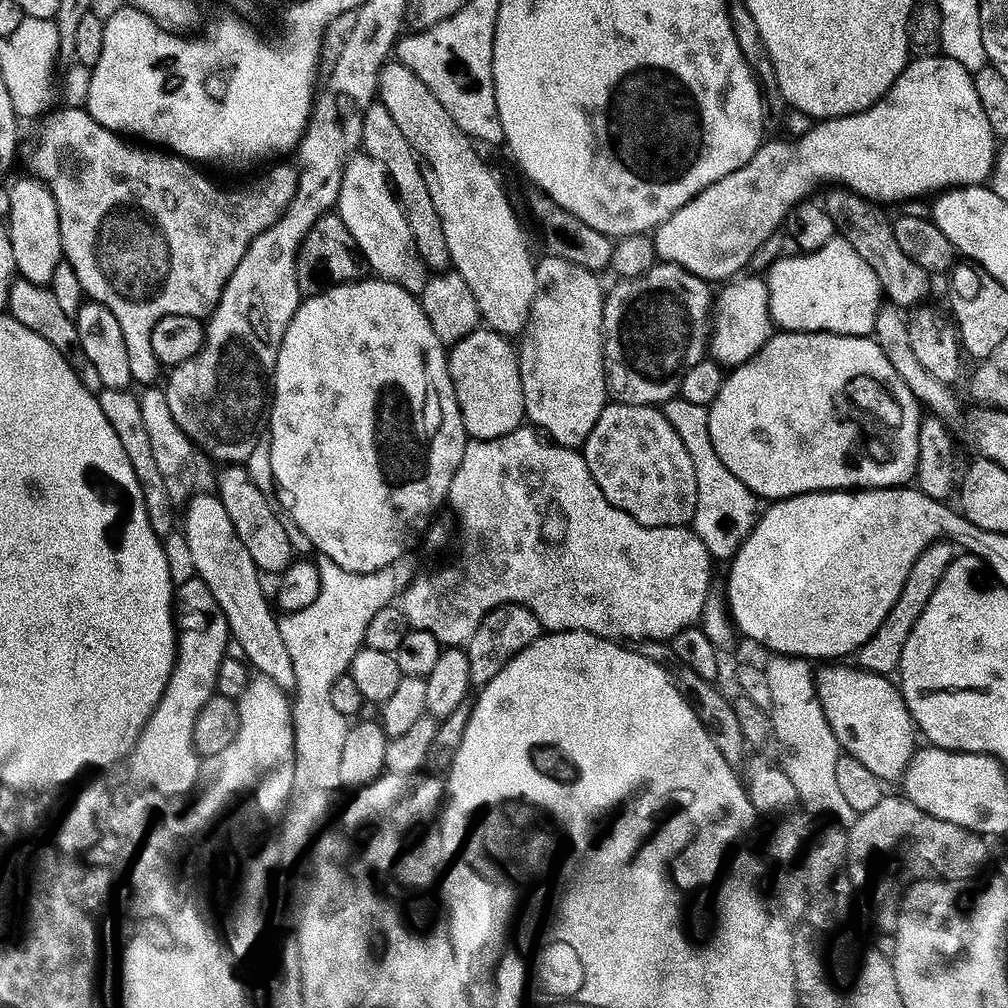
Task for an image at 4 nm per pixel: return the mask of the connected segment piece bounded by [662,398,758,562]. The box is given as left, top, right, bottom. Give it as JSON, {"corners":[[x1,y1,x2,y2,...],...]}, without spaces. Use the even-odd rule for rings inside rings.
{"corners":[[673,398,662,404,662,411,670,426,674,426,678,438,682,438,682,446,686,446,690,462,694,462,694,482,698,482,698,498,690,527,698,538,702,538,713,561,731,561,756,524,758,498,741,480,730,474,722,458,718,458,718,453,714,451,714,442,710,442,707,408,697,406,695,402]]}

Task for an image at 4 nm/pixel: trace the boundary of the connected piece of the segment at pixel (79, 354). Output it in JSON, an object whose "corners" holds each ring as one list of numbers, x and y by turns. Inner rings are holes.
{"corners":[[13,279,6,311,18,322,22,322,26,330,34,330,34,334,42,334,42,338,46,338,46,342,50,342,50,346,54,346,54,350,58,350,58,354,66,358,74,374,78,374,78,382,82,382,86,390,99,393,104,388,102,378,98,378,98,369,91,364,90,358,86,358,86,350,82,350,82,342,78,342,75,319,67,317,65,312,61,311,60,304,57,303,48,286,35,284,29,280]]}

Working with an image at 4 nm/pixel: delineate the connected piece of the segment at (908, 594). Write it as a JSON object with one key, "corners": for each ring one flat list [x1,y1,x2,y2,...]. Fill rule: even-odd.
{"corners":[[936,540,918,558,914,558,914,566,910,566,910,574,906,574,906,582,902,582,902,594,898,594,898,602,890,606,890,614,882,618,882,626,870,634,858,653,859,667,866,672,877,672,880,676,895,673,900,666,902,649,906,646,906,638,910,638,910,630,914,630,914,622,922,618,922,610,926,610,926,602,930,602,930,594,938,590,938,582,942,582,942,574,950,566,950,562,958,555,957,549,947,540]]}

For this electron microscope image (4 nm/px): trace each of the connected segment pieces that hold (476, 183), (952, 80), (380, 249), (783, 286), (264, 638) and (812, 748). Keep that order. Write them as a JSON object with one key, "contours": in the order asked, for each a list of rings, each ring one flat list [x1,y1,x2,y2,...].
{"contours":[[[385,63,380,69,380,81,376,87,378,100,386,106,386,110,390,110,390,118,394,118,398,130,402,130,406,142,410,142,414,150,416,161,422,170,422,178,426,178,426,186,430,190,430,198,434,198,434,210,438,210,438,218,442,218,442,234,446,234,451,267,463,278,466,286,470,286,470,294,474,294,474,302,478,302,481,321,502,336,519,337,528,324,536,289,536,265,534,256,528,253,524,228,520,225,499,178,476,153,477,145,472,137,467,136,456,125,450,114,446,114,446,106,442,106,442,102,434,98,422,78,418,78,404,63,392,63]],[[943,54,939,56,918,56,909,59,907,66,902,70,902,74,898,74,898,78,892,83,890,90,878,102,874,102,874,106,849,116,835,116,833,120,813,123,813,128,801,140,765,139,754,154,754,158,750,158,750,162,746,162,746,166,726,174,726,178,722,178,710,186,706,186,693,200,686,202,678,210,674,210,674,214,670,214,670,218,666,218,666,222,662,222,654,229,652,245,656,248,657,257,665,264,677,264,690,274,694,274,703,280,724,282,737,274,743,273,749,267,754,252,758,251,763,243,770,239,787,221,788,213,791,212,794,205,805,199,804,188,812,188,815,184,825,183,824,185,827,185,831,182,833,185,849,188,851,192,856,192,859,196,866,197,867,200,885,202,884,200,912,200,915,196,926,195,927,192,936,194,941,190,954,187,965,188,968,185,983,185,991,177,992,161,996,159,998,140,990,130,990,122,986,119,986,113,982,110,982,102,978,102,978,90,974,90,972,78,973,73,967,72,962,66,958,66,958,62,954,62,954,58]],[[365,152,355,153,343,170,336,212,346,224,371,273,377,279,394,282,408,293,418,296,425,288,430,272,415,249,410,226,389,182,378,162,374,162]],[[839,235,826,242,822,250,789,256,784,254,767,268,768,315,773,325,786,332,834,332,837,336,872,336,874,322,882,303,880,283,858,255,858,250,850,246]],[[197,491,182,508,184,544,196,571,193,573,210,586,210,594,226,618,235,647,237,644,244,651,243,659,259,675,270,678,285,694,291,693,295,686,294,662,290,660,290,653,279,633,277,613,269,597,264,597,264,588,260,585,262,573,254,558,250,558,246,546,242,546,242,538,238,538,238,530,234,530,226,506,222,506,219,496,208,492]],[[772,654,767,658,769,660,763,661,762,667,770,686,770,713,782,749,782,767,793,782,803,808,808,814,825,812,840,826,855,824,857,813,838,790,835,770,842,749,834,738,834,730,830,730,830,722,826,722,826,714,822,714,813,665,799,656]]]}

